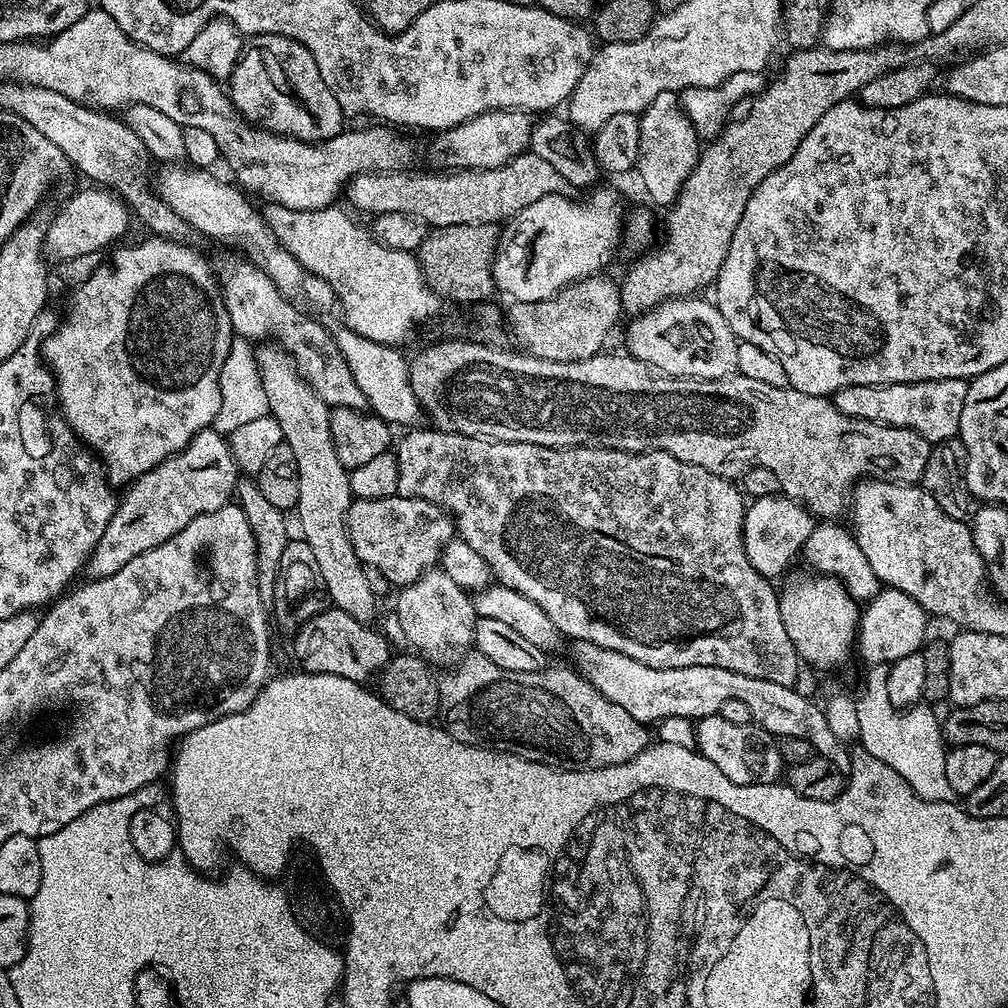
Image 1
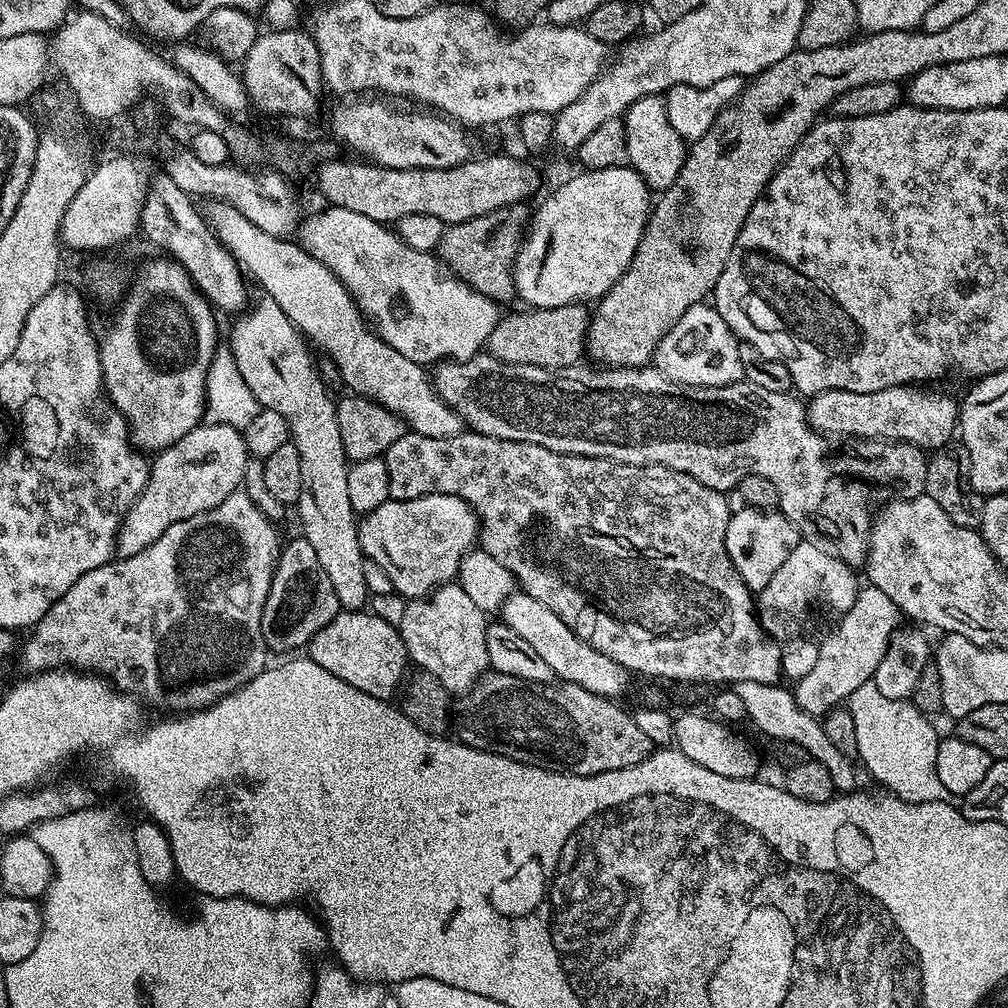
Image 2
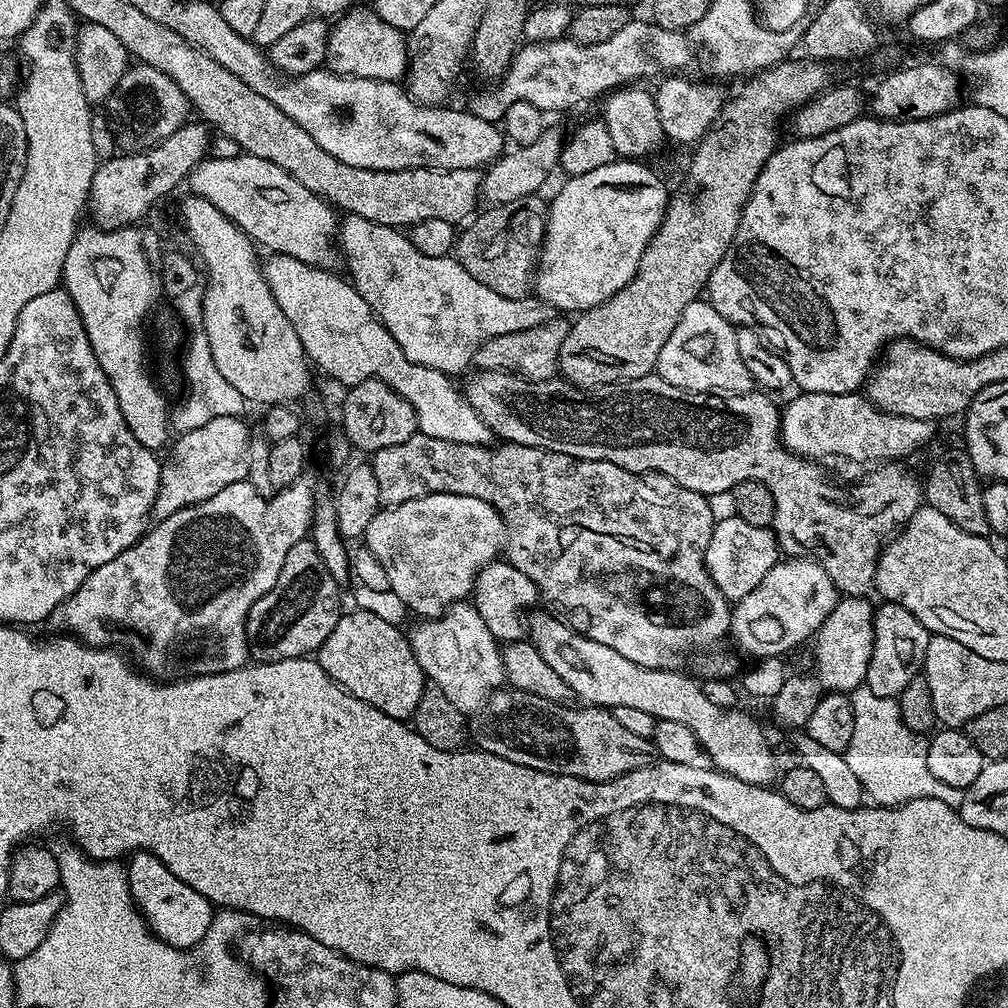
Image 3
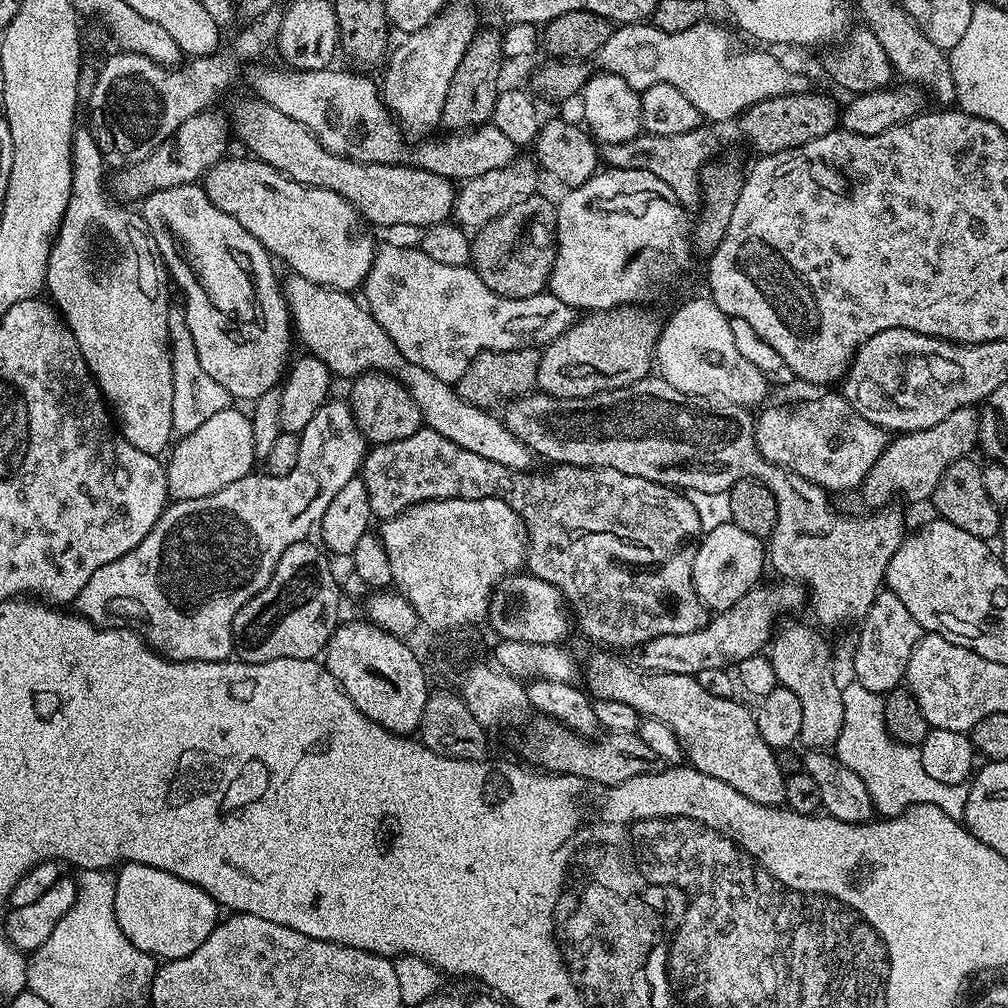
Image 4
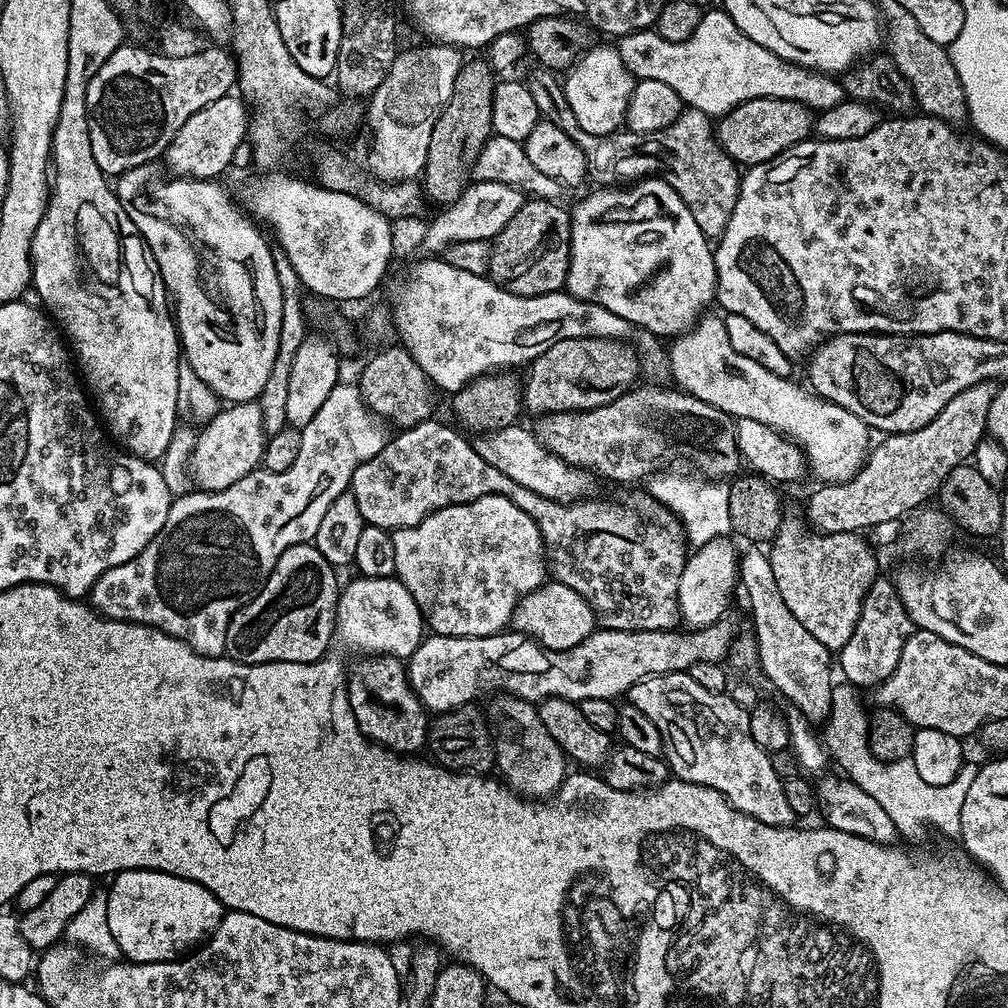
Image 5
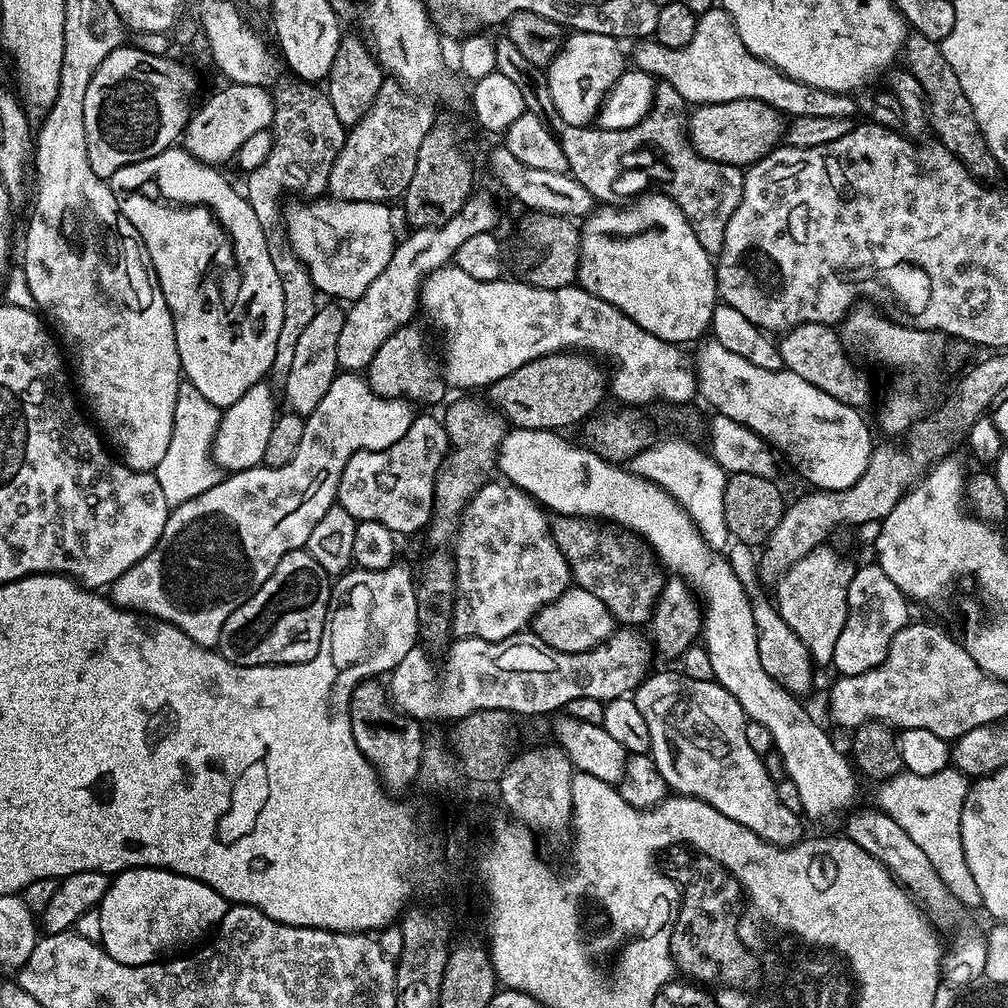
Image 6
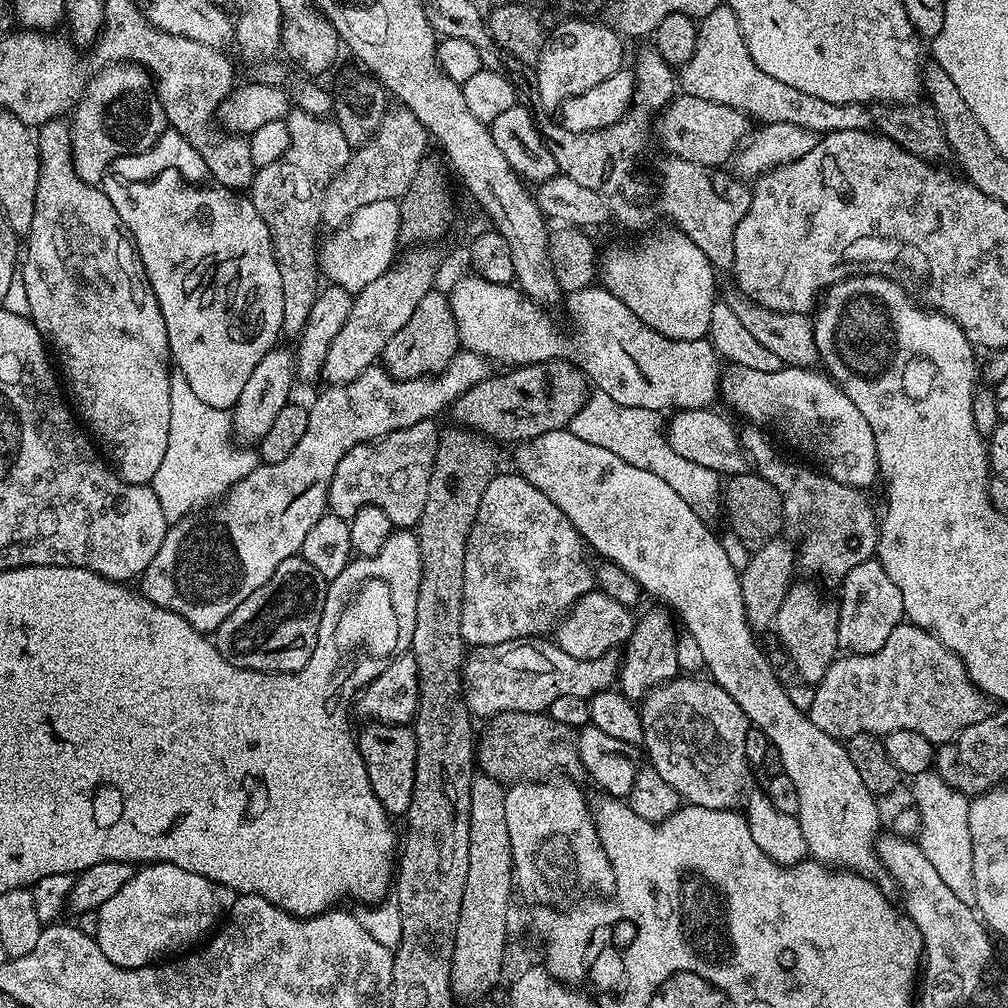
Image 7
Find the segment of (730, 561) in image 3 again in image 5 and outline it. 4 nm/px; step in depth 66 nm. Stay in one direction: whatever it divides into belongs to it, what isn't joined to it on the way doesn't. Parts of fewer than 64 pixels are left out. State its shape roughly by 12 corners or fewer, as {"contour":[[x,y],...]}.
{"contour":[[723,536],[697,547],[678,578],[689,629],[725,615],[738,588],[738,548]]}

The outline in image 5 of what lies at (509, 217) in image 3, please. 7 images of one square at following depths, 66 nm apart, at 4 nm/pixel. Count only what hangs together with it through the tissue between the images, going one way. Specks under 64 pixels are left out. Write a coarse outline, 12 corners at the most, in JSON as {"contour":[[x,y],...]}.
{"contour":[[525,199],[488,276],[519,296],[568,279],[570,212]]}

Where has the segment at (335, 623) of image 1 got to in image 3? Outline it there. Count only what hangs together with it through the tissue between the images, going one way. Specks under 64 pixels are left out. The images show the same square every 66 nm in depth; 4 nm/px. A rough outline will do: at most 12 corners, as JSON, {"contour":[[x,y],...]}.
{"contour":[[345,611],[318,662],[395,720],[426,687],[411,639],[376,612]]}

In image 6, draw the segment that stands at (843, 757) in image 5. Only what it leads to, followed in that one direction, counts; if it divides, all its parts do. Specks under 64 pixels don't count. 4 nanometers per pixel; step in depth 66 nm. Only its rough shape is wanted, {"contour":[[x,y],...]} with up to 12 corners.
{"contour":[[901,770],[878,808],[930,858],[950,894],[981,907],[962,850],[969,777]]}

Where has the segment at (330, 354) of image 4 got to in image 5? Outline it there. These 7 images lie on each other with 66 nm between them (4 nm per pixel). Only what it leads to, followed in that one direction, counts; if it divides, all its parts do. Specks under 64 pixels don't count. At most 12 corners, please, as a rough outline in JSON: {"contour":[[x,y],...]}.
{"contour":[[517,422],[477,435],[490,466],[542,497],[571,502],[593,473],[555,456]]}

